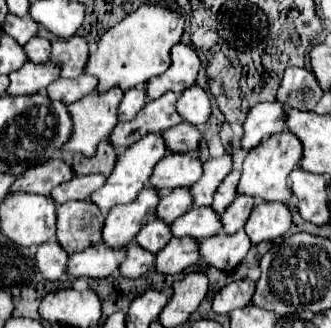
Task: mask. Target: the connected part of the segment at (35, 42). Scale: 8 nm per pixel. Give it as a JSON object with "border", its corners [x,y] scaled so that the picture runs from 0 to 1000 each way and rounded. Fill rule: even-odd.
{"border":[[[106,110],[100,122],[88,122],[69,140],[69,152],[76,152],[76,171],[88,177],[88,189],[136,195],[136,189],[148,189],[148,171],[154,171],[154,128],[136,122],[136,116]]]}

